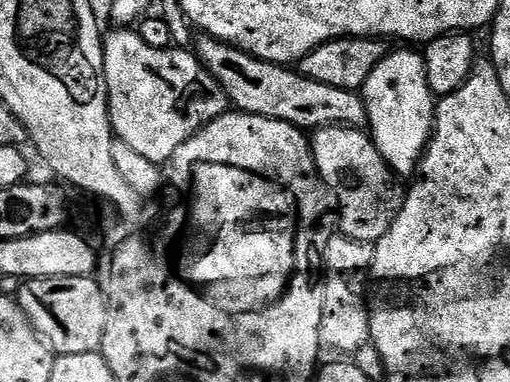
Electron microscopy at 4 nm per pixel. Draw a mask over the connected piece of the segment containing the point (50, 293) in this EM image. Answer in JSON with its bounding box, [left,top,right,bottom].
[16,277,106,355]

